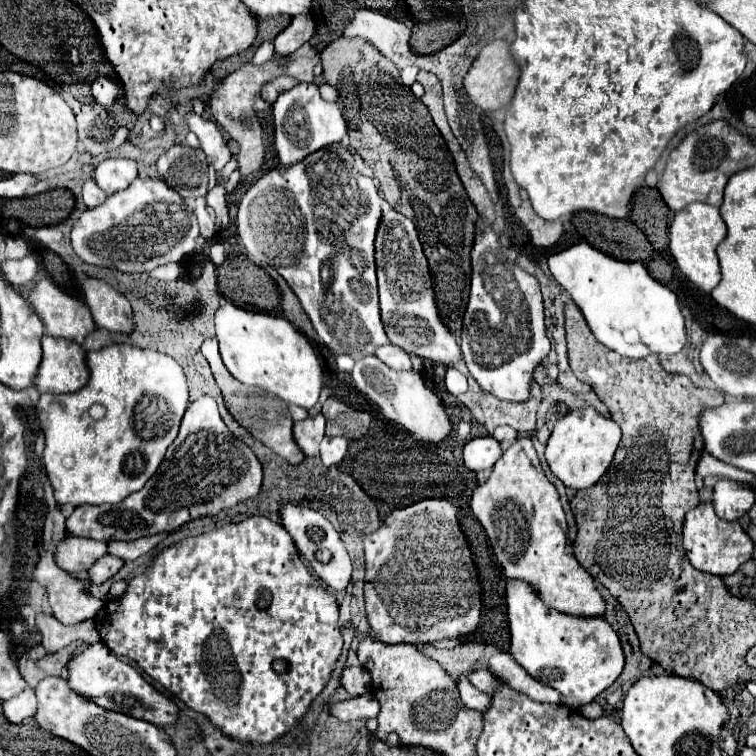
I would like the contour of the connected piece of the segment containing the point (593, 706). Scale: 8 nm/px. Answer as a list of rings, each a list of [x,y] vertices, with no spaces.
[[[597,701],[587,703],[587,705],[583,705],[583,707],[581,707],[581,715],[583,715],[583,717],[587,717],[587,719],[597,719],[597,717],[601,717],[603,713],[605,713],[605,709],[603,709]]]

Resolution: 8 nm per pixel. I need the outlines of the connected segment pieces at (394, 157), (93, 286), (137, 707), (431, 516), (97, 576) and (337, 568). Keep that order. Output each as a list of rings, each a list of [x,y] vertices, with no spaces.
[[[339,37],[323,49],[321,65],[325,81],[339,91],[349,129],[349,149],[371,167],[373,179],[379,181],[381,193],[391,207],[413,219],[433,275],[441,317],[457,333],[469,299],[475,219],[439,129],[421,99],[401,83],[399,69],[369,43]]]
[[[85,277],[83,281],[85,303],[89,305],[93,319],[99,327],[115,333],[131,333],[131,305],[123,293],[115,291],[103,279]]]
[[[103,643],[89,645],[83,653],[75,655],[69,661],[69,679],[67,681],[73,687],[73,691],[99,703],[105,709],[121,711],[135,719],[149,721],[157,727],[177,725],[177,721],[179,721],[177,705],[173,701],[169,701],[165,695],[161,695],[159,691],[155,691],[129,663],[115,657]]]
[[[423,499],[393,511],[375,533],[365,537],[365,563],[365,611],[379,641],[423,645],[437,639],[455,639],[477,629],[481,587],[467,539],[459,527],[459,511],[451,501]]]
[[[105,555],[105,557],[97,559],[97,563],[93,563],[93,567],[89,569],[89,579],[91,579],[91,583],[105,583],[121,567],[123,567],[123,559],[113,557],[113,555]]]
[[[291,503],[281,507],[279,517],[281,517],[283,529],[291,535],[299,553],[309,561],[309,565],[313,567],[317,577],[323,579],[329,589],[343,591],[349,585],[353,565],[351,565],[351,557],[349,557],[339,533],[335,531],[335,527],[319,511],[313,511],[313,509],[307,509],[307,507],[297,507],[297,505],[291,505]]]

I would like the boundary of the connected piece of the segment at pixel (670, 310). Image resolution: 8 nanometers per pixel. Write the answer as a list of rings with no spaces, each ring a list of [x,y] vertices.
[[[577,243],[569,249],[553,253],[547,263],[551,277],[581,309],[591,333],[611,351],[623,357],[641,359],[651,353],[673,355],[685,347],[685,321],[677,295],[655,281],[643,263],[613,259],[593,249],[589,243]]]

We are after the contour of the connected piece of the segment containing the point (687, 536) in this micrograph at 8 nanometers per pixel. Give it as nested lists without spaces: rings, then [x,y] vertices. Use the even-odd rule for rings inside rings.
[[[701,503],[687,513],[683,525],[683,547],[691,565],[697,571],[713,575],[733,575],[743,563],[747,563],[753,557],[751,537],[741,529],[737,521],[729,523],[719,519],[711,503]]]

